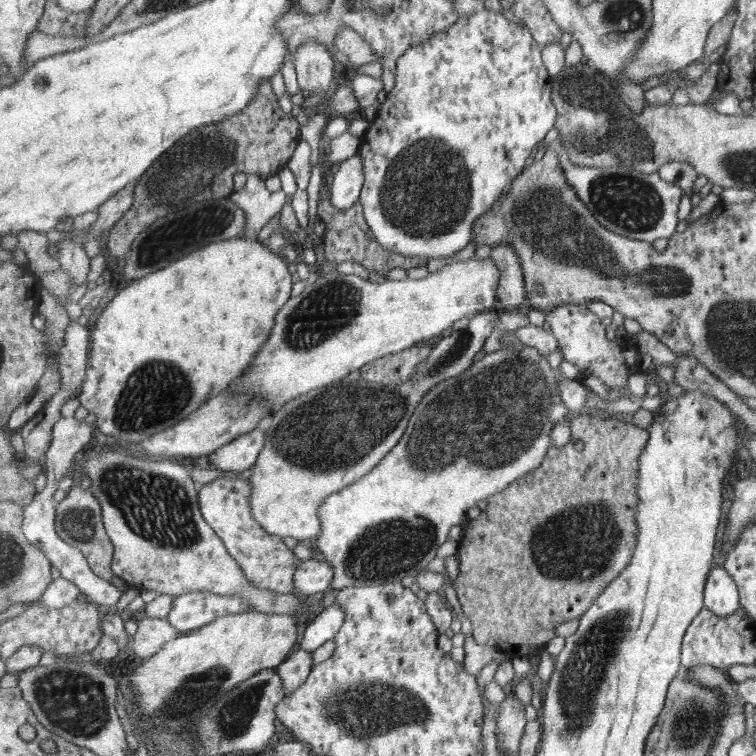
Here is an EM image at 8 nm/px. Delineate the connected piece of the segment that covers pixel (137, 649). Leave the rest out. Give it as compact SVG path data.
M145 617L138 623L138 631L133 636L134 654L142 662L147 661L180 634L167 619Z

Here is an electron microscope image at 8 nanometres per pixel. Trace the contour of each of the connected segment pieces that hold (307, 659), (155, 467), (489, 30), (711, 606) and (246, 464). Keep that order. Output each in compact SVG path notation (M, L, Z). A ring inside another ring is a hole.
M299 649L286 662L283 662L283 665L277 668L279 676L283 678L283 686L285 686L287 695L295 692L302 684L305 684L313 667L313 654L311 654L311 651Z
M104 449L85 457L83 473L91 479L89 489L102 505L104 525L114 542L112 569L129 587L150 589L157 594L169 594L175 598L183 594L208 591L215 595L246 599L254 611L261 613L291 616L306 613L303 598L259 589L249 581L243 569L239 568L239 563L227 551L222 538L203 516L198 497L199 486L191 478L188 462L177 464L167 458L139 460L131 458L131 454Z
M481 10L481 12L477 12L469 17L460 17L460 19L455 22L453 26L450 26L445 32L436 34L433 38L430 38L429 41L424 41L422 44L418 44L417 46L413 46L410 48L401 58L398 58L398 69L396 78L395 78L395 88L391 90L386 96L385 102L380 105L377 110L376 116L371 119L370 128L367 130L367 133L361 138L362 142L360 143L360 150L358 151L361 158L363 158L363 171L365 174L365 183L363 186L363 191L361 191L361 196L359 197L359 202L363 206L363 214L366 215L366 220L373 230L375 236L374 238L378 240L379 244L385 247L389 251L393 251L398 253L399 255L403 255L405 257L410 256L427 256L430 258L449 258L449 256L453 256L457 254L457 252L461 252L463 248L467 248L467 244L471 242L471 239L474 237L474 224L481 218L483 215L487 214L491 208L493 208L495 202L499 200L502 196L503 192L505 192L505 188L511 186L511 184L524 172L525 170L525 162L527 162L527 158L533 154L534 149L538 146L539 142L543 141L543 138L551 132L551 128L556 126L558 122L558 107L555 107L554 104L554 86L552 83L552 76L550 71L548 70L546 63L543 60L543 52L542 45L535 40L534 35L527 25L519 26L519 24L515 24L515 22L511 22L511 20L507 20L503 14L492 11L492 10Z
M724 566L722 568L714 568L710 572L710 577L708 578L706 585L705 607L708 610L713 611L714 614L720 618L731 617L742 607L742 603L740 602L740 591L738 584L734 579L734 575L729 574Z
M256 428L249 434L236 438L232 443L222 446L221 449L209 456L210 468L217 468L219 471L243 472L253 468L259 459L259 453L265 447L266 428Z

